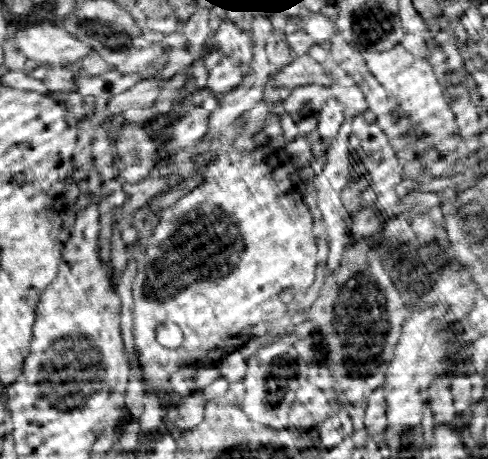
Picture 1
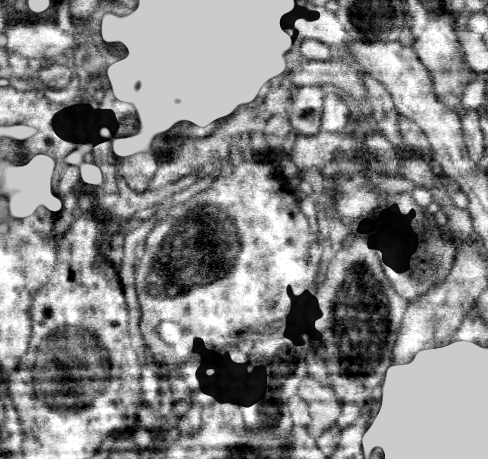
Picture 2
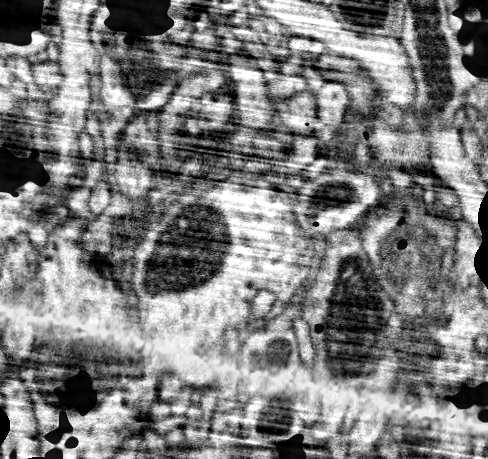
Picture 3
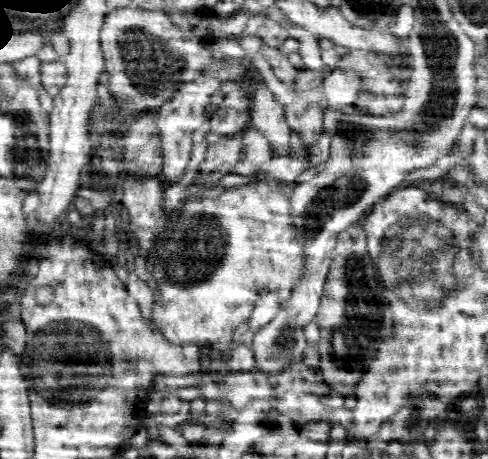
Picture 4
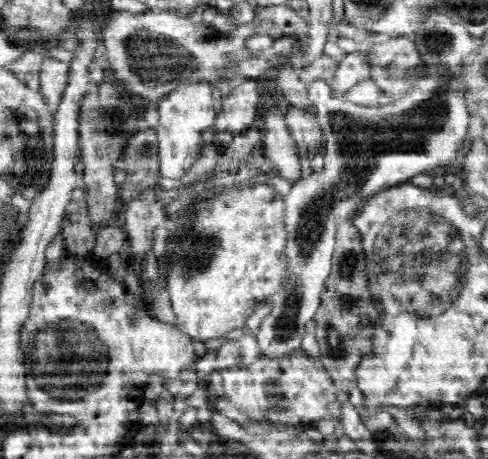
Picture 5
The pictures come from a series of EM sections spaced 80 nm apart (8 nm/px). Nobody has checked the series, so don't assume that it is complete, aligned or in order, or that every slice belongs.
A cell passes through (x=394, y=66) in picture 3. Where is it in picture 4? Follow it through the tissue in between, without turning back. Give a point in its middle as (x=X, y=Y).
(x=332, y=25)

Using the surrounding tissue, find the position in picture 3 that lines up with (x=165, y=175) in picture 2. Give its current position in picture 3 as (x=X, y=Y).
(x=158, y=174)

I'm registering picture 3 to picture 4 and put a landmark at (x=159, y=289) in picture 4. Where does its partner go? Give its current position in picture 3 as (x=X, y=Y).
(x=152, y=288)

